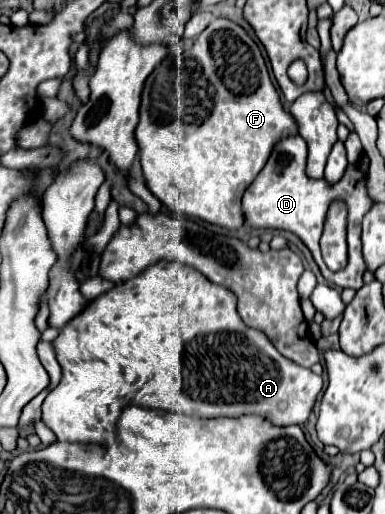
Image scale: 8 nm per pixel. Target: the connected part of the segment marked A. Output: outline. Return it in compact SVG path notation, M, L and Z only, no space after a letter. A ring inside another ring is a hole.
M162 260L158 264L152 264L138 276L124 280L122 284L116 284L112 290L108 290L102 296L88 302L88 306L80 314L76 314L72 320L66 322L66 326L60 330L60 334L52 340L52 348L62 366L62 382L46 396L46 400L42 404L42 420L58 436L60 442L72 442L72 444L98 444L98 446L108 448L108 444L112 444L116 440L114 438L116 424L118 424L120 412L126 406L142 406L142 408L158 408L158 410L170 410L170 412L180 412L180 414L196 414L200 418L218 418L218 416L236 418L242 414L256 414L256 416L264 416L266 420L270 420L276 426L292 426L292 424L302 426L308 420L308 416L312 414L316 398L324 386L322 376L318 376L310 368L304 368L304 366L288 360L286 356L282 356L276 350L276 346L270 342L270 338L264 336L264 332L248 328L242 322L242 318L236 312L234 294L230 290L210 282L196 268L184 266L184 264L178 264L172 260Z

